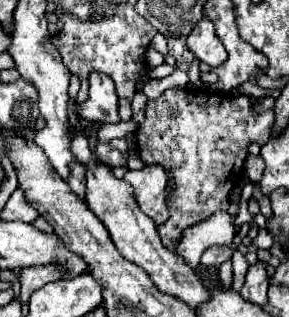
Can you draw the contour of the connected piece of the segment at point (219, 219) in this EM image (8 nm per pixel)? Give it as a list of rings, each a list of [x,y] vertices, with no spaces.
[[[216,212],[204,222],[186,228],[176,244],[178,256],[190,264],[192,270],[200,266],[200,256],[212,246],[230,246],[234,238],[234,216],[228,212]]]

